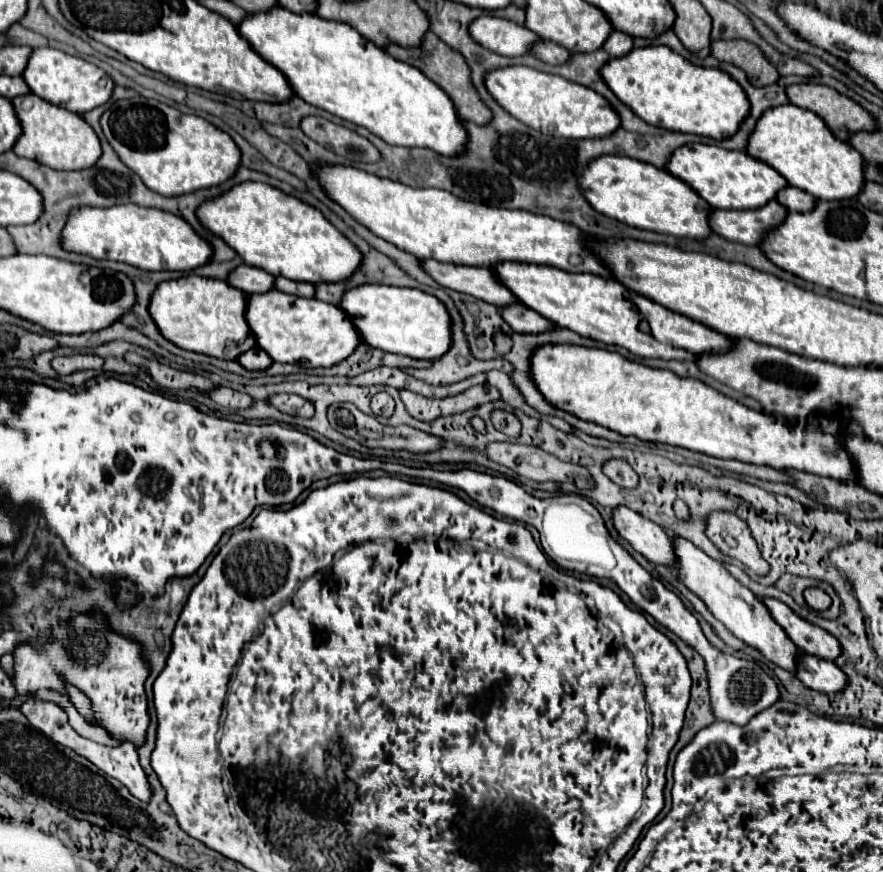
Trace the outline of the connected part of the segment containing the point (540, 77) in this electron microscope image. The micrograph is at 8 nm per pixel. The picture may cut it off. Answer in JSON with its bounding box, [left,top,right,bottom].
[486,66,620,138]

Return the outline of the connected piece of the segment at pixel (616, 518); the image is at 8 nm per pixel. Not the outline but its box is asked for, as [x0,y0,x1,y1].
[612,506,674,566]

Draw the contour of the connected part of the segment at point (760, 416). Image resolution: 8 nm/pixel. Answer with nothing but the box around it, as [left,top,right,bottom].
[532,346,856,482]

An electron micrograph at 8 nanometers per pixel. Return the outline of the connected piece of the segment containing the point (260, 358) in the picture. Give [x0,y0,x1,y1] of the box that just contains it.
[238,348,272,370]

